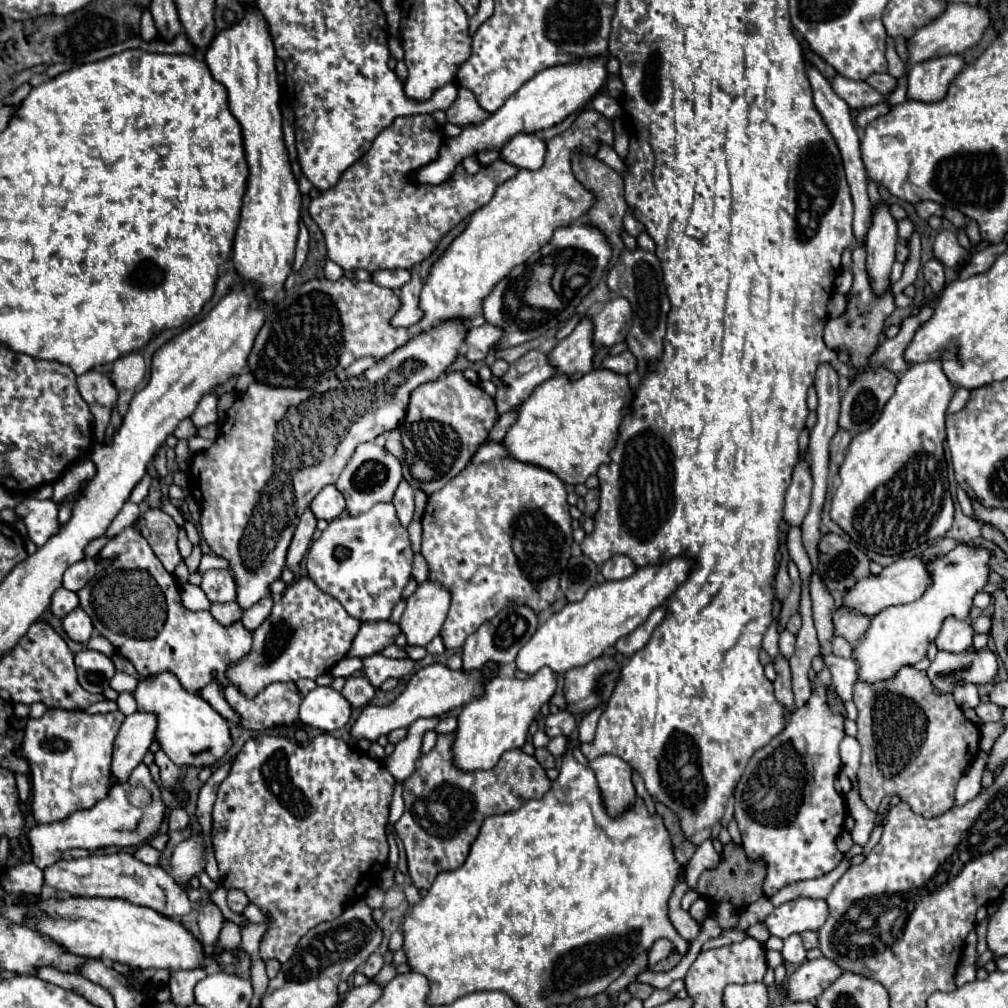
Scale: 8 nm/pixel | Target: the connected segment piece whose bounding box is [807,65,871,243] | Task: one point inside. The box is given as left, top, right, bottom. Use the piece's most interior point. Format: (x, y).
(835, 112)

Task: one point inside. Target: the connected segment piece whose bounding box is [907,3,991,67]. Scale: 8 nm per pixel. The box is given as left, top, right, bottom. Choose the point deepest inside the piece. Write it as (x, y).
(961, 26)

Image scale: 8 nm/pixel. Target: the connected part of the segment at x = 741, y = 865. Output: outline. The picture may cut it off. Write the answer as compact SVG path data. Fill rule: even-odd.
M733 841L723 845L723 857L719 861L719 865L715 869L707 869L701 873L699 877L699 897L705 897L709 907L715 909L721 901L729 901L737 911L741 911L741 907L747 907L749 899L761 899L763 897L763 881L765 881L765 861L751 861L745 855L743 845L735 845Z

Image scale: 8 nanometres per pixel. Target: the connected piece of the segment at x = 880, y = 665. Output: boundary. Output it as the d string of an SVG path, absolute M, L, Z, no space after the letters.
M961 543L947 555L937 557L929 563L929 571L933 573L933 585L913 603L889 607L877 613L871 621L869 631L853 649L853 657L857 661L859 679L873 683L881 679L889 679L903 665L915 665L925 657L929 641L933 641L939 633L939 627L945 617L953 615L957 619L967 619L969 609L973 605L973 595L987 583L989 567L987 567L989 551L979 547L967 547Z

